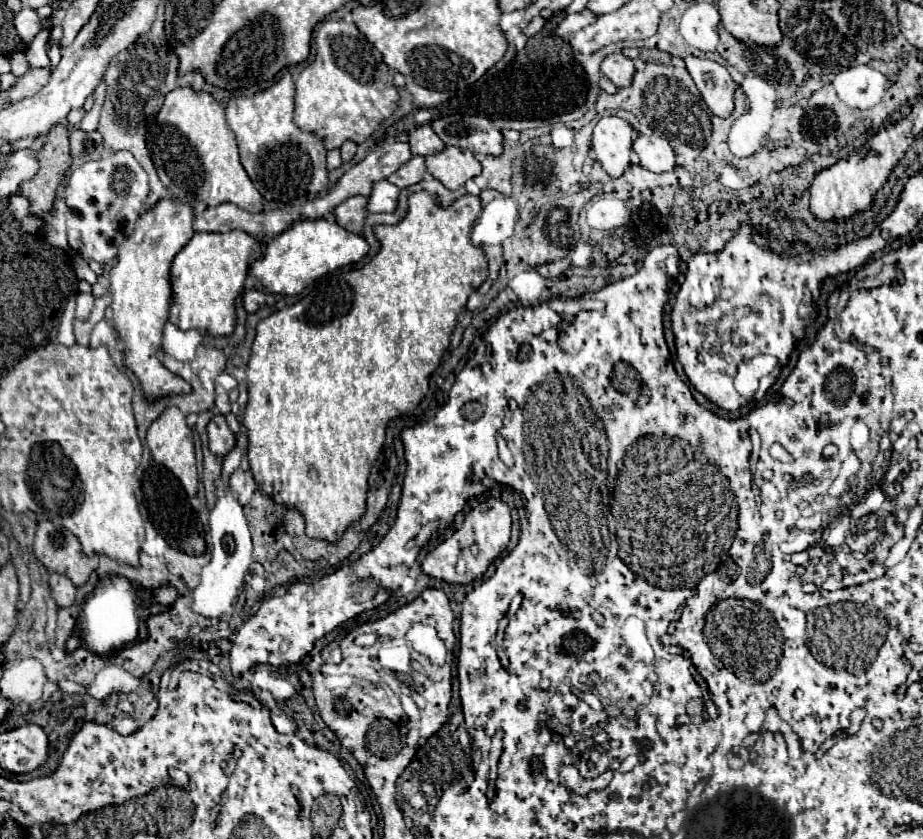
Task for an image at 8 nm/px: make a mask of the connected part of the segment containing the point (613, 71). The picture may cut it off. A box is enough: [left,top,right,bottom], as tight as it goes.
[601,54,635,88]

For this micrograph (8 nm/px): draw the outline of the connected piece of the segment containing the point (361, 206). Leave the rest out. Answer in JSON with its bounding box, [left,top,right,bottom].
[333,196,367,232]

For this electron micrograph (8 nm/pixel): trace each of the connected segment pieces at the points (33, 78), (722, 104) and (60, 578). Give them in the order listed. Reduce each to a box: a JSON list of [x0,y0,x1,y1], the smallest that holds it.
[[9,66,51,102],[685,56,737,118],[49,572,77,608]]

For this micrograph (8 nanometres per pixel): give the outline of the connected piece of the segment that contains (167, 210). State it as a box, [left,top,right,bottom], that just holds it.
[109,200,193,400]

